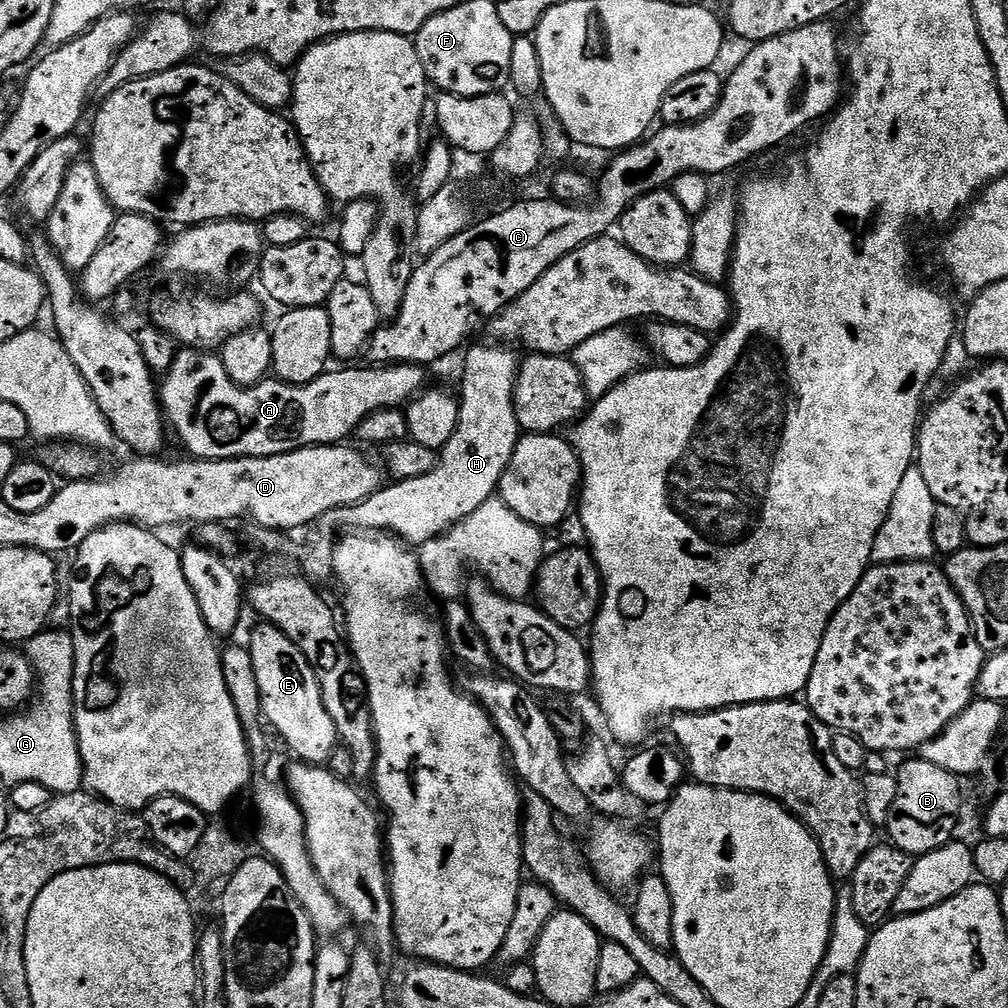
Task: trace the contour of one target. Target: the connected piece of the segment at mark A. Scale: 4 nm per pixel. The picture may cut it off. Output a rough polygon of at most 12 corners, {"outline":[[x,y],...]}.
{"outline":[[177,351],[160,407],[189,457],[347,441],[425,387],[418,364],[239,388]]}

